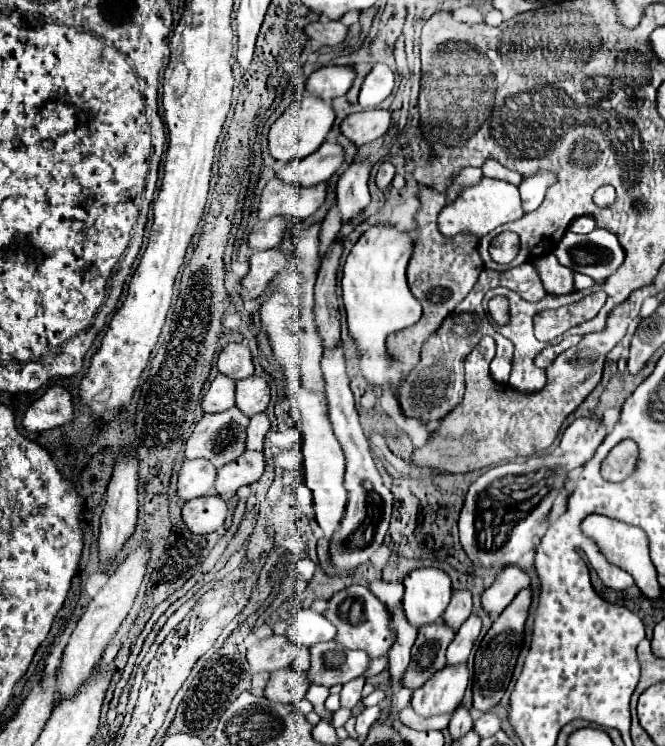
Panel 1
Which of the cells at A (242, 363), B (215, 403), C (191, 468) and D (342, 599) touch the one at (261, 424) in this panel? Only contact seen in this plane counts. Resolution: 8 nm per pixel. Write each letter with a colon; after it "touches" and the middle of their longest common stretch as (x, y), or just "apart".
A: apart
B: apart
C: apart
D: apart

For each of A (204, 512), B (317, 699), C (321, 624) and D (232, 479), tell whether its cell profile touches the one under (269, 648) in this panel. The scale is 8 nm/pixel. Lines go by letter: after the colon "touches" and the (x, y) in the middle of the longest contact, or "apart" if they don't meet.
A: apart
B: apart
C: touches (292, 642)
D: apart

